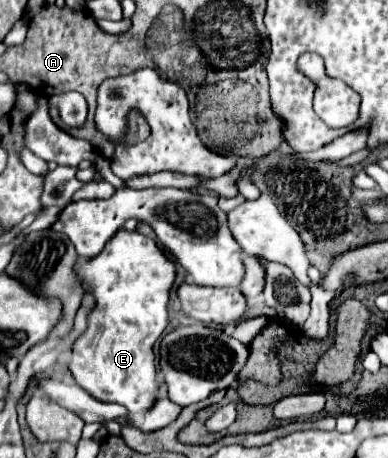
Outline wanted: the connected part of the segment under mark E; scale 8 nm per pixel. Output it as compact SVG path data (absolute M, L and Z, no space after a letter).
M119 229L95 259L77 263L75 271L83 279L85 291L87 293L91 291L95 295L97 307L89 315L87 331L73 345L73 357L69 363L71 375L75 377L77 385L81 385L87 393L91 393L99 401L125 405L129 413L149 411L155 405L157 391L159 391L159 383L155 379L157 367L155 367L153 345L163 335L169 323L167 305L177 275L175 263L163 253L163 249L153 239L137 231L129 233L125 229Z

